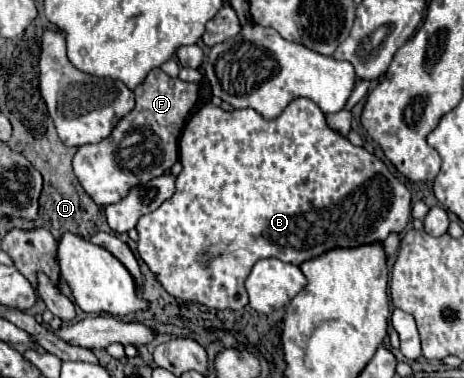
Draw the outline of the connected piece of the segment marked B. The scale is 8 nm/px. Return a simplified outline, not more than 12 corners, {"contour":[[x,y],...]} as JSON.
{"contour":[[297,99],[207,103],[137,223],[177,299],[383,243],[409,189]]}

